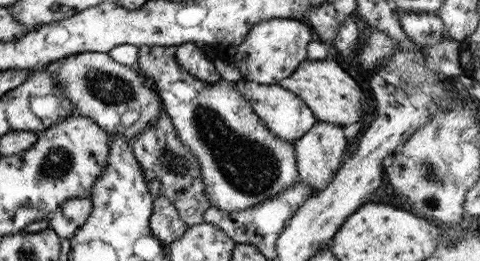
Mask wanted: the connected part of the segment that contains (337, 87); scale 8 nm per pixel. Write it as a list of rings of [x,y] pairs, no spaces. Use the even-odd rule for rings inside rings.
[[[336,58],[321,61],[306,60],[300,62],[296,70],[278,85],[300,98],[317,121],[343,128],[356,125],[360,121],[360,116],[364,114],[364,108],[372,109],[371,98],[366,98],[362,88],[349,73]]]

